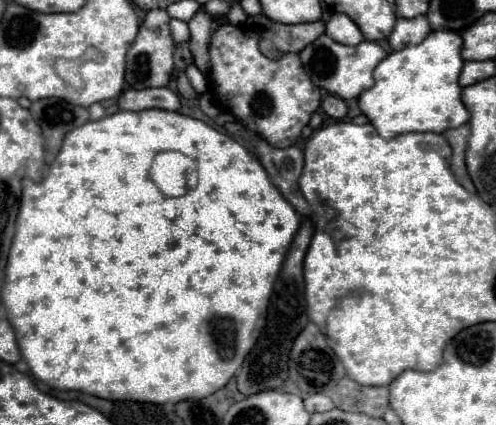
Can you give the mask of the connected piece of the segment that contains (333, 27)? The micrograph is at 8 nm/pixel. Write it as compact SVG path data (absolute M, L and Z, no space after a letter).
M333 13L325 33L333 39L339 41L343 45L359 45L363 41L363 33L359 31L359 27L343 13Z

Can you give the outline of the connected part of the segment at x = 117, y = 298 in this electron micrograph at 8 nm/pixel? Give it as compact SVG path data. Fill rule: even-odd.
M165 109L117 111L99 121L89 121L73 129L63 139L63 147L51 163L47 177L43 177L39 183L23 179L21 205L23 213L19 213L15 221L15 237L5 269L5 285L1 289L1 305L7 313L7 321L15 329L17 345L33 377L53 389L75 389L111 401L141 401L157 405L203 399L225 387L227 381L235 375L259 339L259 333L265 325L273 283L281 271L285 253L301 221L293 205L287 203L279 189L269 181L267 171L257 161L257 157L253 157L241 143L199 119ZM161 151L181 151L183 155L197 161L199 183L197 187L187 189L183 197L167 201L167 197L149 179L151 161Z

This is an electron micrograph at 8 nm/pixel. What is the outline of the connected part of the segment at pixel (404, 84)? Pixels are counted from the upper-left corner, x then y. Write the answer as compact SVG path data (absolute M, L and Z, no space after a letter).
M431 31L419 45L393 51L375 67L375 85L361 93L359 109L383 139L409 131L443 133L469 121L459 87L459 73L463 69L461 45L463 39L455 31Z

